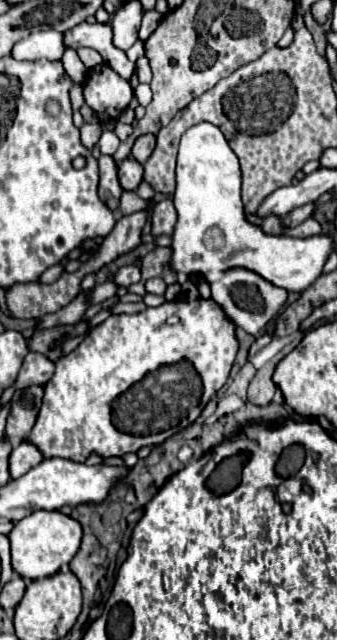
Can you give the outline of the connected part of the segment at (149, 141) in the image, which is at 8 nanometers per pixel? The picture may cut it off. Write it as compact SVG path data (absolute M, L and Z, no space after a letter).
M154 134L140 136L140 138L134 142L134 146L132 146L132 156L134 156L140 164L144 164L144 162L150 158L154 146L156 146L156 138L154 138Z

